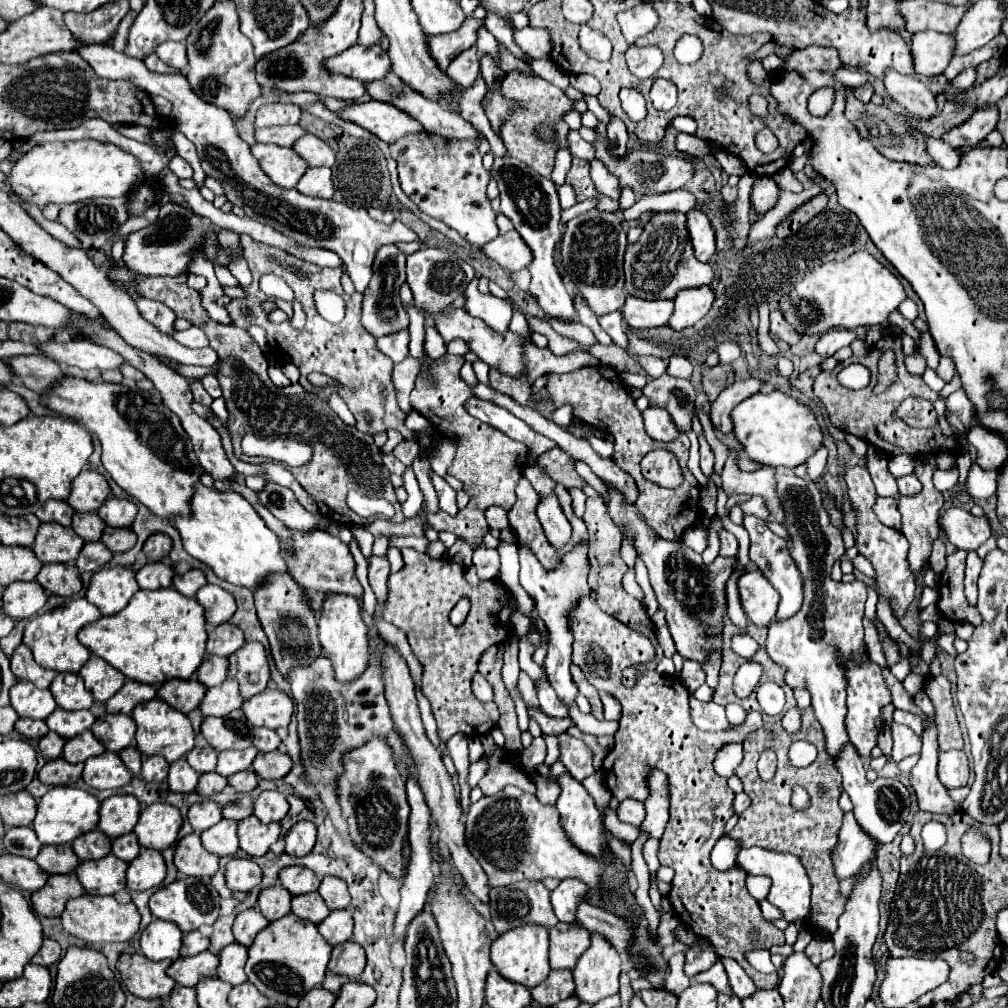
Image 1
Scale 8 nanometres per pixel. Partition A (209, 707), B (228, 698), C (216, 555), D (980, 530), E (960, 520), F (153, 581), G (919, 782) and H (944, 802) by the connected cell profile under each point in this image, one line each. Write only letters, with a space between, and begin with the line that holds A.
A B
C
D E
F
G H

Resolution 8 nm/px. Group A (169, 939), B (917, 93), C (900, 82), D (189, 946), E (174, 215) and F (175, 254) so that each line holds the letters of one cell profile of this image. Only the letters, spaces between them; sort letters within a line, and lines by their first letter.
A
B C
D
E F

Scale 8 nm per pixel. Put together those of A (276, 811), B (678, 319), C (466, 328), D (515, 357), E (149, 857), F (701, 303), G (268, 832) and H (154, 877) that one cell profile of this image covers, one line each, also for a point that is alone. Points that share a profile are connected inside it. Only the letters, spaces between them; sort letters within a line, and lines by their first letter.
A
B F
C D
E H
G

